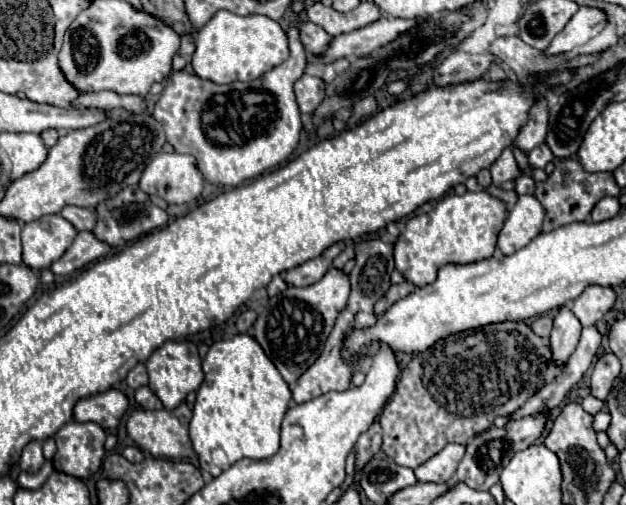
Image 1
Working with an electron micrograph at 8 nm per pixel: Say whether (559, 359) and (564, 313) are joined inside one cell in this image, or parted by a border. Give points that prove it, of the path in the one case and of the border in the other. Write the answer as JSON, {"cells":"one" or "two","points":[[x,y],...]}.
{"cells":"one","points":[[563,350]]}

